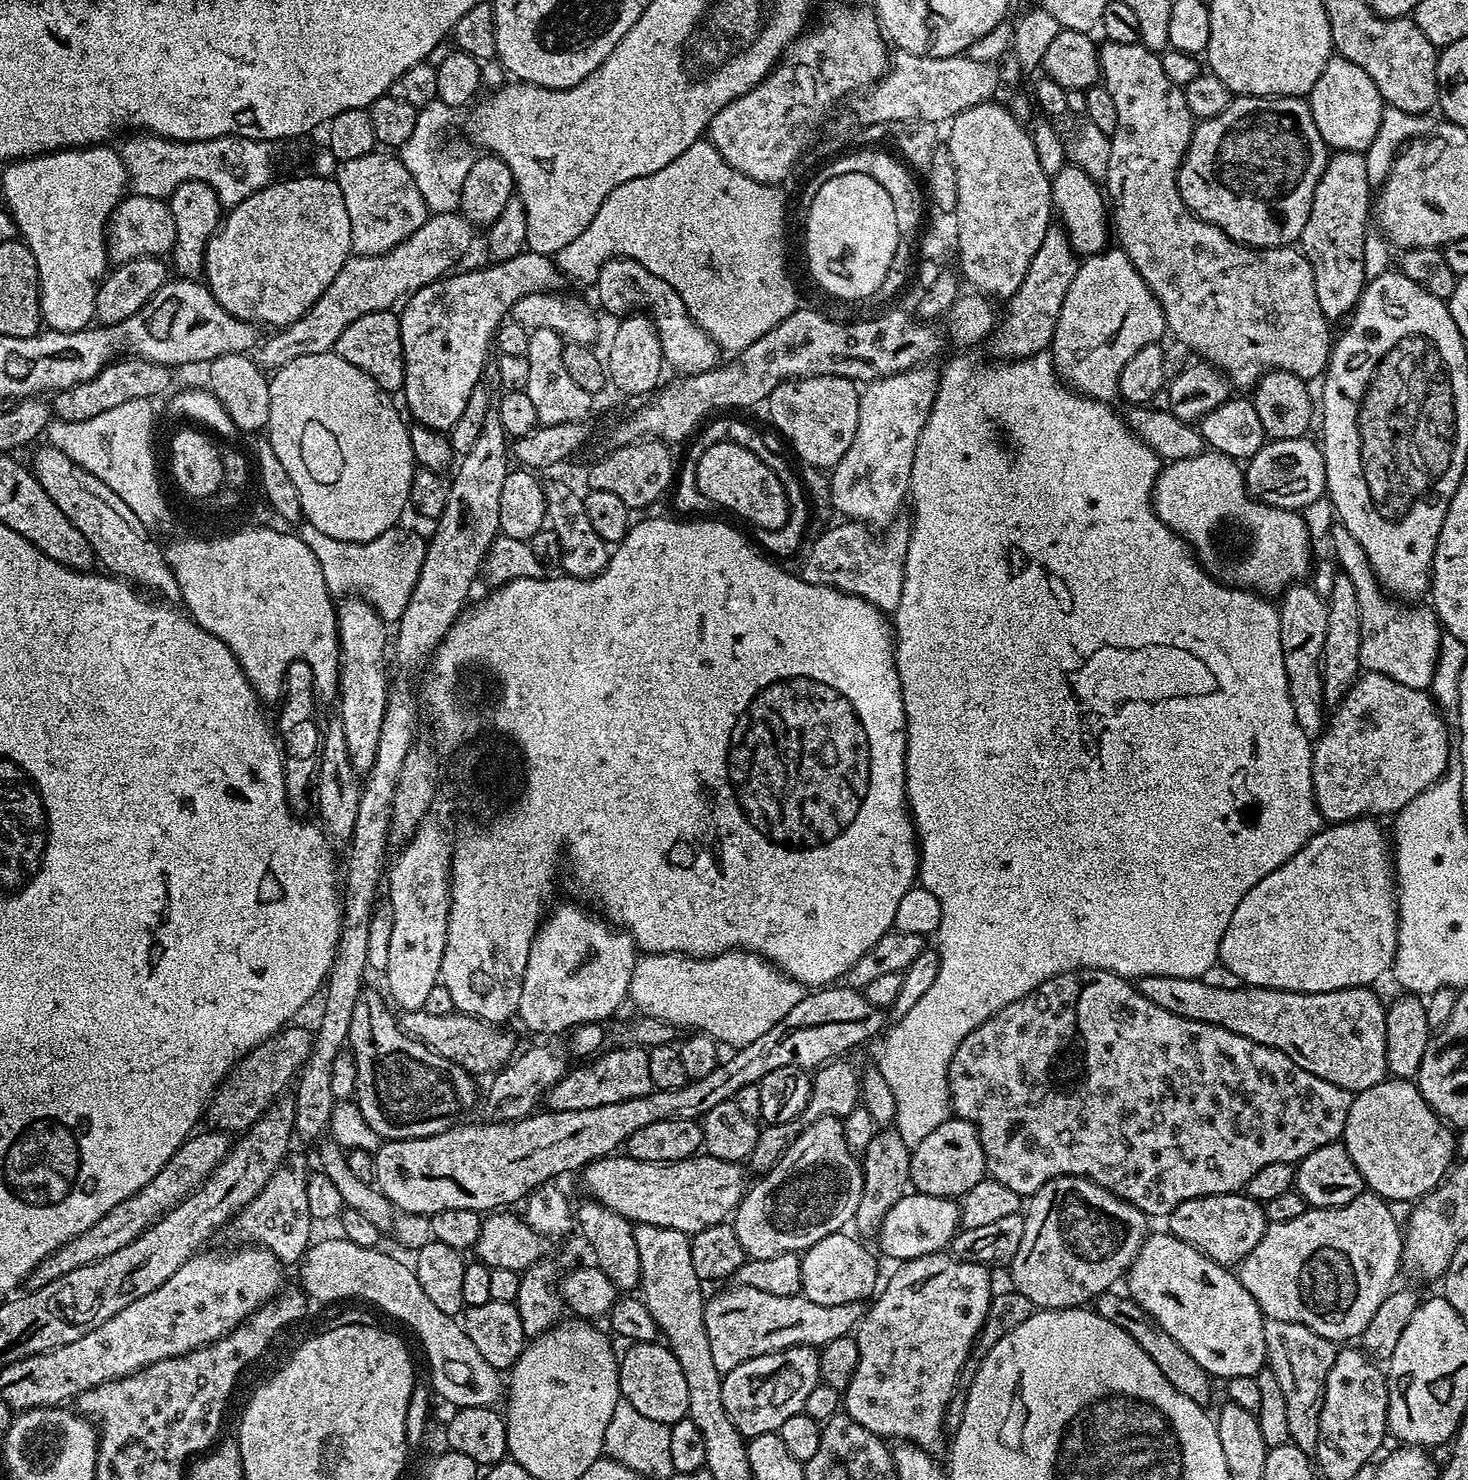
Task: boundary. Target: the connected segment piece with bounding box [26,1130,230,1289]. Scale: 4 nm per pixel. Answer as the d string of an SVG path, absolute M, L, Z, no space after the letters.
M200 1130L189 1136L184 1145L166 1162L166 1166L162 1166L162 1170L158 1170L158 1174L154 1174L154 1178L150 1178L146 1186L142 1186L142 1190L118 1202L118 1206L98 1218L98 1222L94 1222L90 1230L82 1230L82 1234L70 1238L70 1242L42 1258L42 1262L38 1262L28 1276L27 1287L41 1288L54 1282L54 1278L62 1278L62 1274L70 1274L70 1270L82 1270L82 1266L96 1264L102 1258L122 1250L122 1246L130 1246L134 1238L138 1238L147 1228L152 1227L174 1205L180 1204L191 1192L201 1188L209 1174L223 1162L230 1150L229 1133L219 1130L207 1131Z

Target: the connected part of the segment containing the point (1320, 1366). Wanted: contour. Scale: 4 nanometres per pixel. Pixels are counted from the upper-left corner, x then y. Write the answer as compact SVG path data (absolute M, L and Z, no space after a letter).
M1265 1319L1264 1333L1268 1351L1267 1367L1274 1370L1274 1378L1278 1378L1278 1386L1282 1386L1282 1398L1286 1398L1290 1441L1297 1444L1303 1452L1315 1453L1318 1442L1318 1418L1324 1401L1324 1379L1330 1374L1330 1366L1334 1366L1337 1345L1322 1338L1322 1334L1314 1334L1314 1330L1298 1322Z

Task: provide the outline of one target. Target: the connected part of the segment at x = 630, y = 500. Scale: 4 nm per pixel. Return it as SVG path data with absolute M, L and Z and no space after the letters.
M655 438L639 440L636 444L622 446L605 451L605 456L588 472L588 485L591 490L606 490L622 498L629 510L643 510L657 503L664 491L674 484L674 466L672 470L672 452L665 441Z

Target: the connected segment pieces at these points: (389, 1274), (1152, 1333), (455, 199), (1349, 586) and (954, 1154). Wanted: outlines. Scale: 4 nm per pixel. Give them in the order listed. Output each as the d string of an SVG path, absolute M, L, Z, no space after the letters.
M337 1238L337 1240L318 1240L309 1247L308 1251L304 1253L303 1260L299 1261L298 1264L298 1269L300 1268L302 1276L303 1285L301 1287L311 1299L313 1296L316 1300L328 1302L330 1300L346 1300L350 1296L361 1297L364 1300L369 1300L372 1306L379 1309L383 1304L386 1304L386 1298L384 1298L386 1296L386 1286L402 1284L404 1280L408 1280L408 1276L413 1272L409 1265L404 1265L402 1261L395 1260L394 1257L380 1252L381 1249L379 1247L363 1248L343 1238Z
M1109 1290L1096 1297L1095 1312L1106 1318L1106 1322L1114 1322L1114 1326L1126 1330L1126 1334L1130 1334L1130 1338L1134 1338L1134 1342L1138 1342L1138 1346L1142 1346L1142 1350L1146 1350L1150 1358L1154 1358L1154 1366L1162 1370L1166 1382L1170 1382L1170 1386L1174 1386L1178 1394L1186 1394L1190 1402L1211 1405L1213 1377L1206 1370L1202 1370L1202 1366L1198 1366L1198 1362L1194 1362L1194 1358L1190 1358L1190 1354L1186 1354L1186 1350L1182 1350L1182 1346L1178 1346L1178 1342L1174 1342L1174 1338L1170 1338L1170 1334L1166 1334L1166 1330L1162 1330L1162 1326L1158 1326L1158 1322L1154 1322L1154 1318L1150 1318L1146 1310L1142 1310L1142 1306L1138 1306L1138 1302L1134 1302L1123 1291L1116 1291Z
M431 100L417 111L414 131L398 152L398 157L414 178L429 211L434 214L453 212L459 207L462 184L473 161L471 154L462 147L436 139L436 132L448 131L456 116L457 109L449 108L441 100Z
M1343 574L1334 575L1334 590L1330 590L1326 603L1328 605L1328 625L1320 662L1320 677L1322 678L1325 705L1335 706L1352 689L1352 683L1362 672L1358 658L1358 646L1362 634L1362 613L1358 611L1358 594L1354 594L1354 582L1350 582L1350 578Z
M946 1119L942 1122L942 1126L938 1126L938 1130L926 1134L926 1138L922 1138L922 1142L918 1142L918 1146L911 1149L909 1181L911 1187L922 1194L959 1198L968 1193L970 1186L978 1186L978 1182L985 1179L985 1176L984 1151L980 1141L980 1132L976 1129L976 1125L971 1124L969 1120Z

